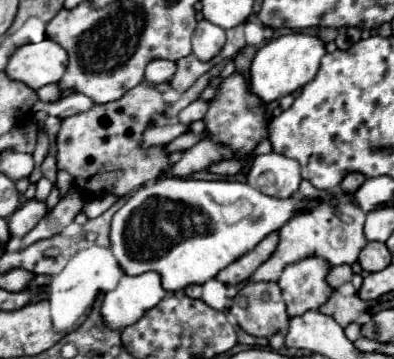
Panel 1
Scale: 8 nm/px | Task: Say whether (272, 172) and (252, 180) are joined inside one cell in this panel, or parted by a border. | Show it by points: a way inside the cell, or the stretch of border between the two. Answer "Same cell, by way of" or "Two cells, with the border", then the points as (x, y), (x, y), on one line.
Same cell, by way of (263, 178)

